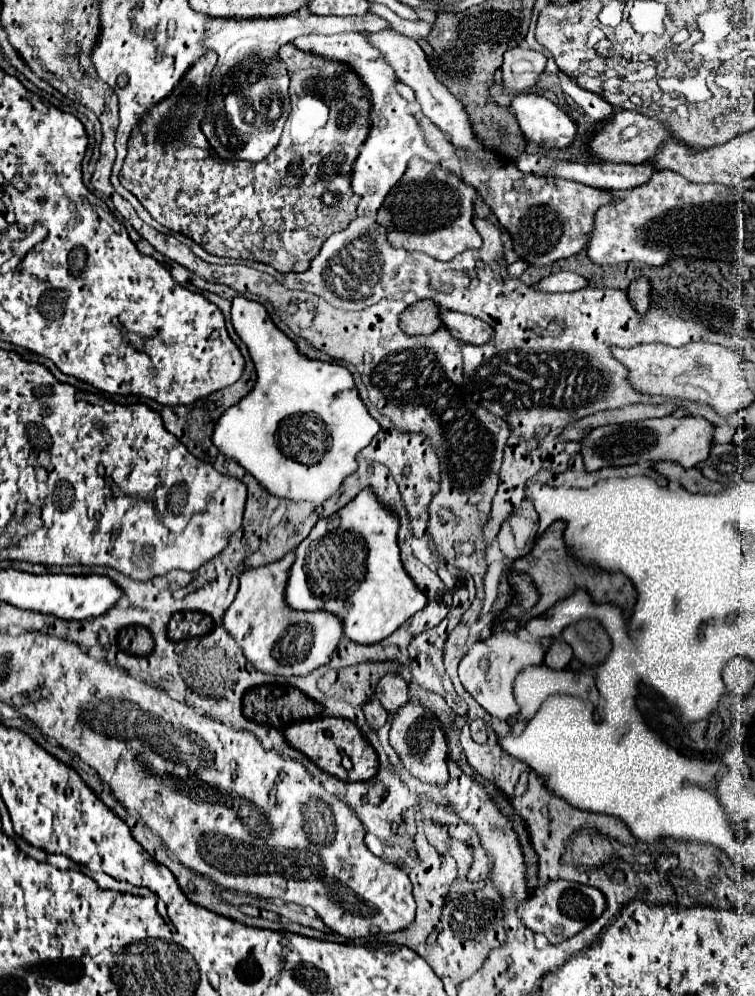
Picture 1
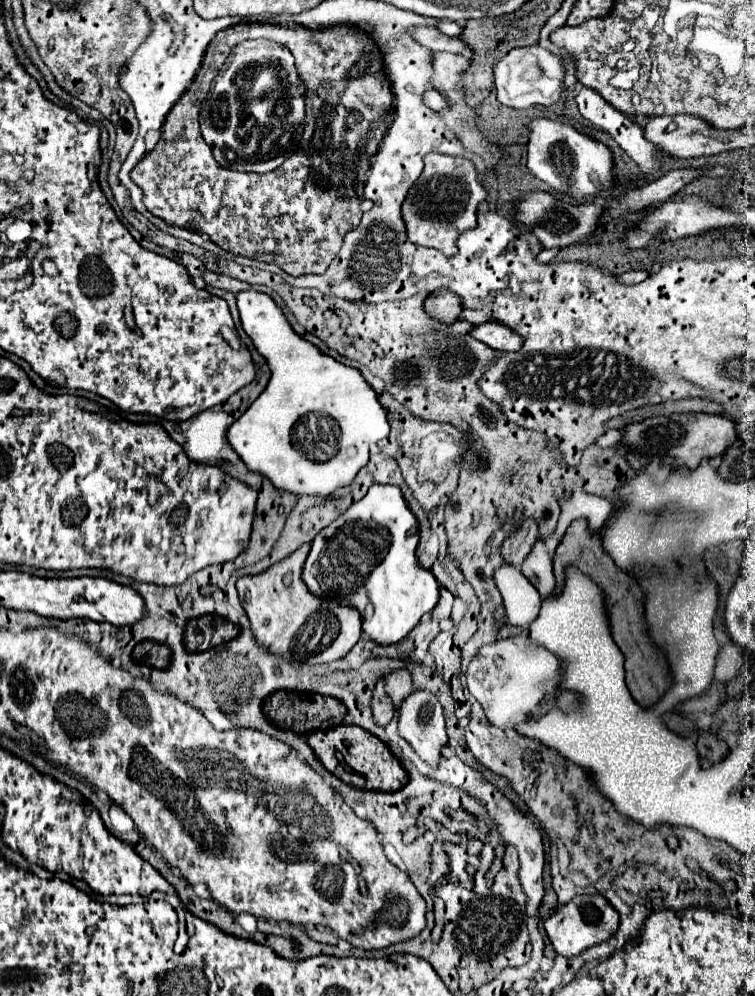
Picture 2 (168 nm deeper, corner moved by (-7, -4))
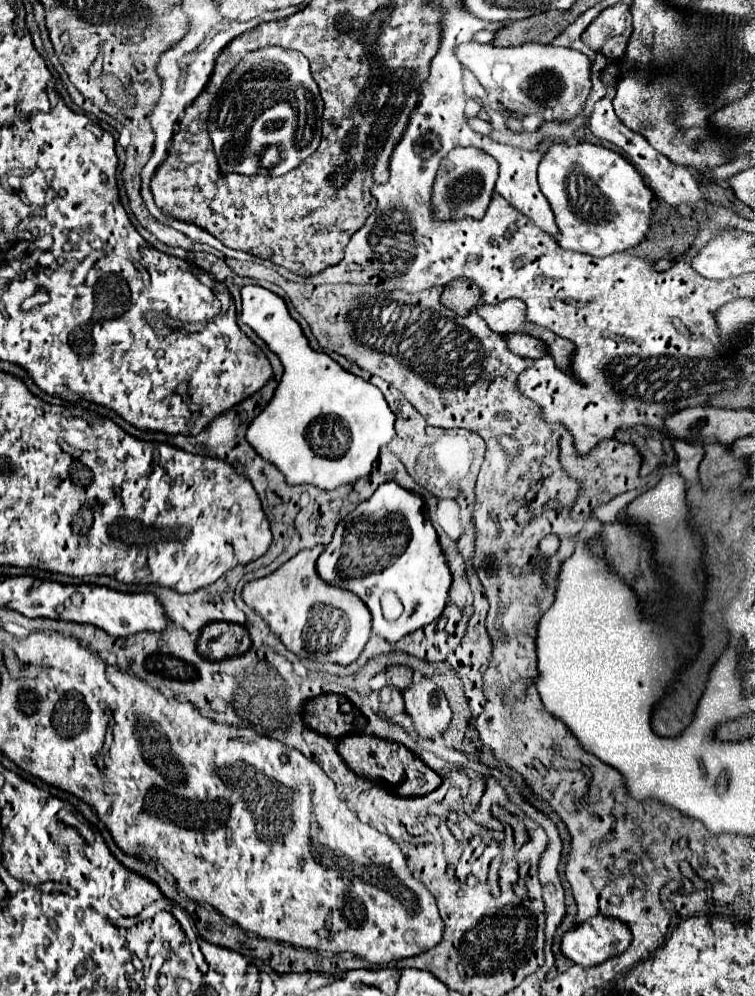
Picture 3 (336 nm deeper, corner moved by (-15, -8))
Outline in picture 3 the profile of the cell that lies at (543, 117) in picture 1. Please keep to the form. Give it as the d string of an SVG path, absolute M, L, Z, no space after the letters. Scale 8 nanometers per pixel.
M551 143L539 163L539 185L557 217L563 249L607 257L645 239L653 191L641 173L619 153L593 143Z

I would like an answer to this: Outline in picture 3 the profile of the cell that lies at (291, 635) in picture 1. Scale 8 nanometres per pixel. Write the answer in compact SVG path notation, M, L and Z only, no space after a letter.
M319 545L309 551L299 551L275 573L249 581L241 595L243 601L261 615L269 631L297 657L349 665L361 655L371 635L371 613L357 595L319 579L315 561L323 549L325 547Z

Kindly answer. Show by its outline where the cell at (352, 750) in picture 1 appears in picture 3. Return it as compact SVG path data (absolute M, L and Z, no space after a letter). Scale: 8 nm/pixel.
M351 735L337 741L337 753L347 763L347 767L353 769L355 775L371 779L379 787L399 795L399 797L411 797L411 795L427 795L433 789L439 787L441 777L431 771L421 759L417 759L405 745L389 743L385 739L379 739L375 735Z

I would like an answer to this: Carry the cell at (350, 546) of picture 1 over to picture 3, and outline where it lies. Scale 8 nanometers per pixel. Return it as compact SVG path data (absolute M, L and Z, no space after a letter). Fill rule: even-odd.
M383 483L377 491L355 507L335 529L333 541L317 559L319 577L355 593L373 615L373 633L389 643L435 621L447 605L451 573L445 565L437 533L429 521L423 499L397 483ZM385 591L397 593L405 613L397 621L387 621L381 611Z

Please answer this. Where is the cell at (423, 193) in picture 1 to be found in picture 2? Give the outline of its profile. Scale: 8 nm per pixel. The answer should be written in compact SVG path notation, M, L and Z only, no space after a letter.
M429 153L425 169L411 187L403 203L403 219L407 237L415 245L439 249L445 255L455 255L455 237L463 229L477 225L477 207L485 201L487 191L479 181L475 165L465 157L451 157L443 153Z

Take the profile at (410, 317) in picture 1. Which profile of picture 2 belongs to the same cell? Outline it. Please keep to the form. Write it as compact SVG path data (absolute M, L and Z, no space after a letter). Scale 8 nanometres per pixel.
M437 289L425 299L425 309L427 309L427 313L431 313L431 317L437 317L441 323L451 325L459 319L463 305L461 305L461 299L457 297L457 293L449 291L449 289Z

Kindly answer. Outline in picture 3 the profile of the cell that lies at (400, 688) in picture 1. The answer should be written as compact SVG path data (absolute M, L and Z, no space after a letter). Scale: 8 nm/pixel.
M401 665L387 667L387 679L397 689L407 689L413 683L413 669L411 667L401 667Z

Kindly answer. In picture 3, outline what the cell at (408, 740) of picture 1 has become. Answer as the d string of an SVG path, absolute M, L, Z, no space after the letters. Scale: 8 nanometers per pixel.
M429 679L411 685L403 691L405 711L413 719L415 731L423 739L435 739L451 723L451 709L445 693Z

